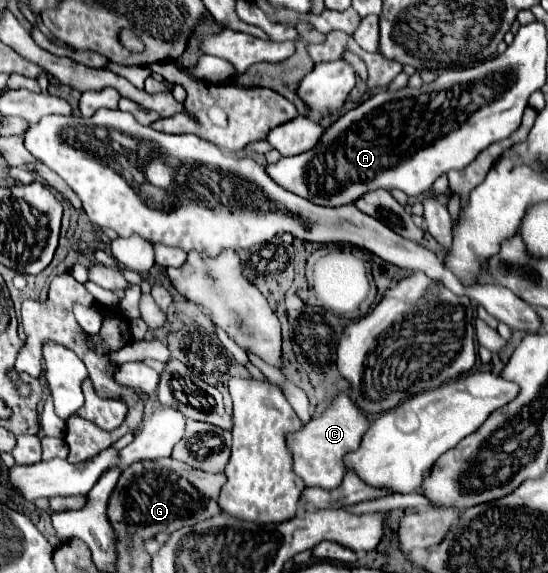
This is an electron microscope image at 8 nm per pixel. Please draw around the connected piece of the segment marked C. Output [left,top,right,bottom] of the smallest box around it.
[288,394,370,490]

